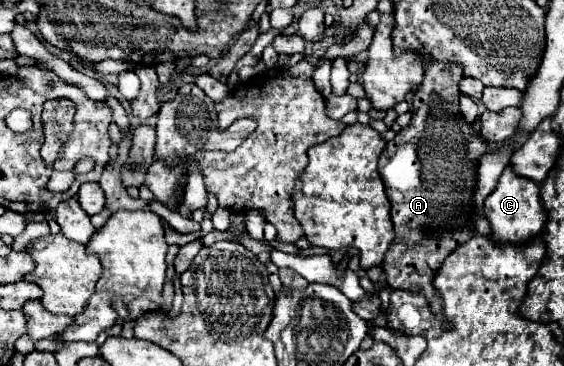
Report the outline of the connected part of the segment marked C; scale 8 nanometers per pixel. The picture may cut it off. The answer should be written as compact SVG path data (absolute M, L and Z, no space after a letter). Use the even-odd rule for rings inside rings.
M507 164L507 168L503 170L499 184L495 186L495 190L485 198L485 206L483 212L487 216L487 220L491 222L491 238L495 238L497 242L525 242L533 236L537 236L545 222L547 222L547 210L543 210L543 202L539 202L539 184L519 176L511 164Z

